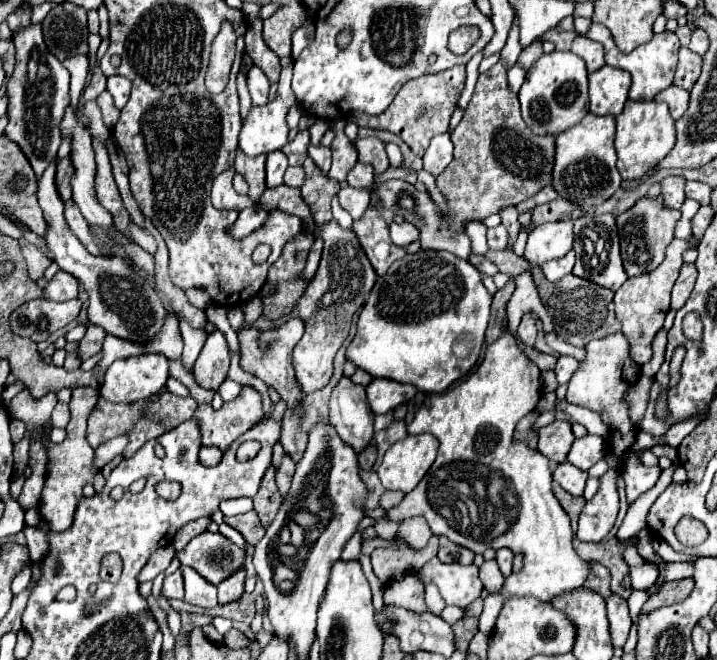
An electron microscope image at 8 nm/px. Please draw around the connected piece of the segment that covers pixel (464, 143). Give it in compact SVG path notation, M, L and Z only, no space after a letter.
M498 61L490 71L482 73L478 77L472 101L458 123L458 127L452 131L452 143L454 143L454 159L452 163L436 177L436 185L442 191L442 195L448 201L450 215L456 223L450 223L456 231L462 229L464 221L484 219L492 213L498 213L502 207L518 205L530 197L534 197L542 187L552 185L552 169L554 169L554 137L552 135L536 135L528 129L520 115L520 103L518 95L510 91L508 79L506 79L506 65L504 61Z

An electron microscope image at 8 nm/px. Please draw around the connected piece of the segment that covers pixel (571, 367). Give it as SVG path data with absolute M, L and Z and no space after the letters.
M560 357L558 365L554 369L554 373L558 377L558 383L568 383L576 369L578 369L578 361L574 357Z

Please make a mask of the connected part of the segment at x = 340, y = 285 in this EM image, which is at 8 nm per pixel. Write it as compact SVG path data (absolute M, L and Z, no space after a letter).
M332 219L332 223L328 223L328 227L324 227L322 235L324 235L324 251L322 251L320 267L318 267L316 275L308 281L302 297L296 301L292 311L286 317L280 317L274 321L260 315L254 323L254 327L272 329L272 327L284 325L286 321L290 321L294 317L300 317L304 321L304 325L306 325L304 337L298 341L298 345L294 349L294 369L296 369L296 377L298 377L298 383L302 385L304 393L314 393L328 385L332 371L334 371L334 367L332 367L334 355L350 331L352 315L356 313L356 309L360 309L364 305L364 301L376 281L376 271L370 265L362 245L358 243L358 237L352 229L342 229Z

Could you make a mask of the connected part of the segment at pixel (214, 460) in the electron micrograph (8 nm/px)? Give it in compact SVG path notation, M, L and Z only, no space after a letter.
M202 447L198 456L201 464L212 467L220 462L222 455L223 453L218 447Z

